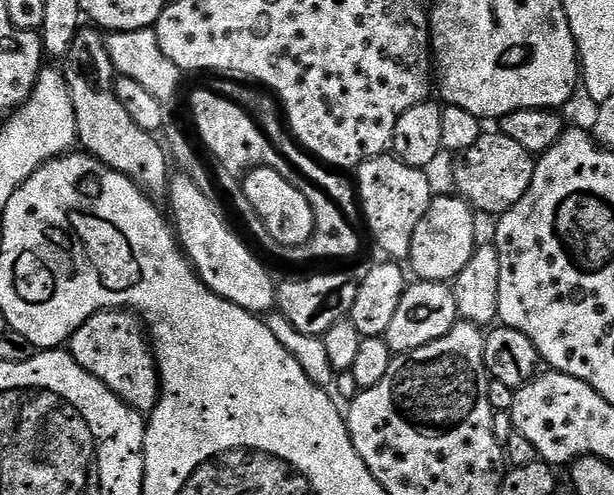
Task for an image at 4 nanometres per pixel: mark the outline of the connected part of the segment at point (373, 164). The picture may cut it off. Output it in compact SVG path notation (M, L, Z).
M389 153L376 155L356 168L355 186L361 200L364 226L369 226L378 249L385 254L382 256L390 260L408 260L411 237L415 237L415 229L419 221L423 221L423 213L427 213L435 198L435 190L425 175L428 174L422 168L407 165Z

